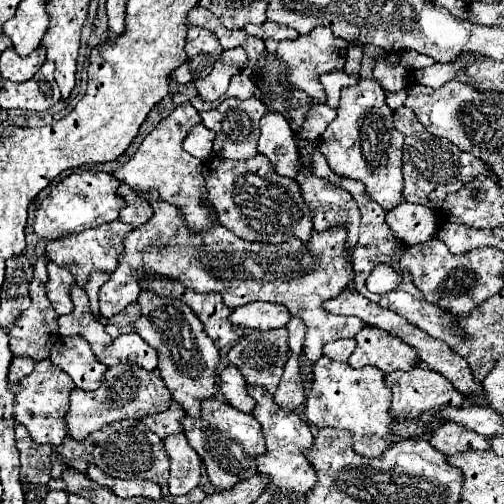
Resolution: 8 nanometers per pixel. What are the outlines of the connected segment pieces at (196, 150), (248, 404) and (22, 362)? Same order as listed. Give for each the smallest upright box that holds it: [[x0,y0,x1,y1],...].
[[184,123,214,161],[220,365,254,413],[10,357,34,385]]

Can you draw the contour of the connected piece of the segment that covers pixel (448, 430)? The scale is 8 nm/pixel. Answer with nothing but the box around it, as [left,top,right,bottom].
[430,421,490,455]

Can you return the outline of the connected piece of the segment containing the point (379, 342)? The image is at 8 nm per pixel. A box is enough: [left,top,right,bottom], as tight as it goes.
[348,327,420,371]

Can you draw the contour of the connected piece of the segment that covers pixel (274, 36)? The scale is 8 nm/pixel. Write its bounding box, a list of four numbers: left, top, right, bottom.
[244,21,298,41]

